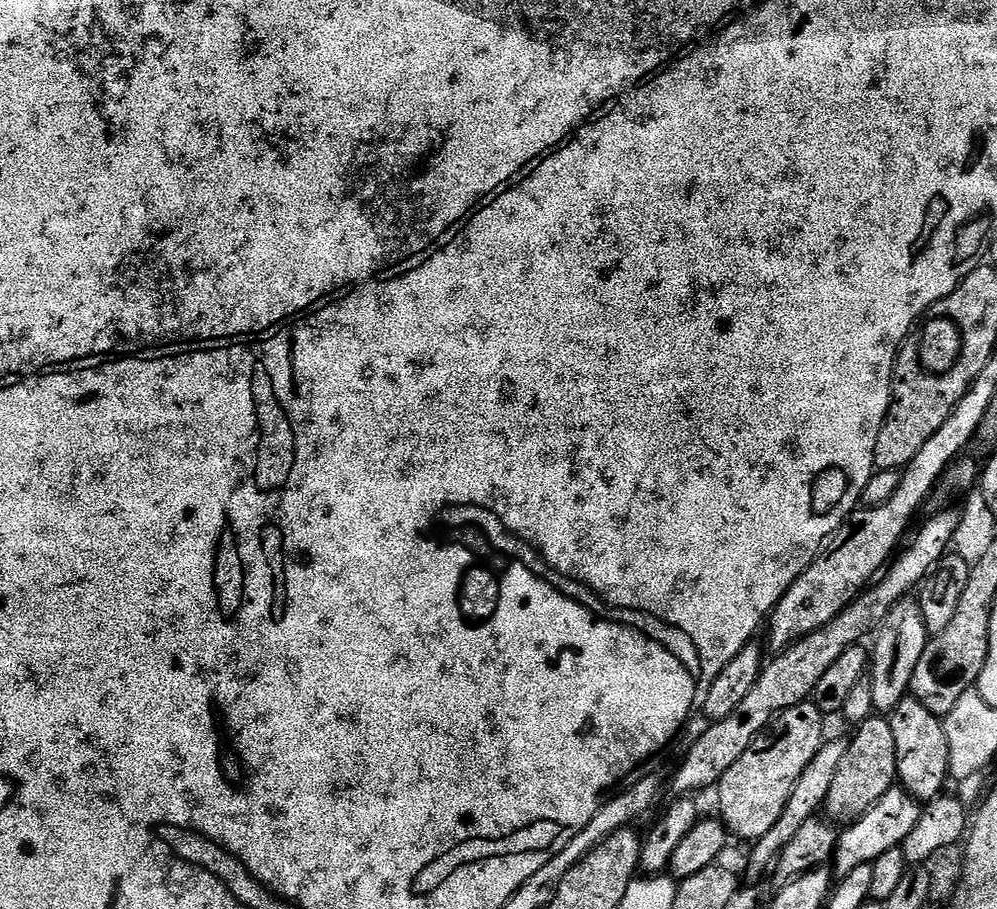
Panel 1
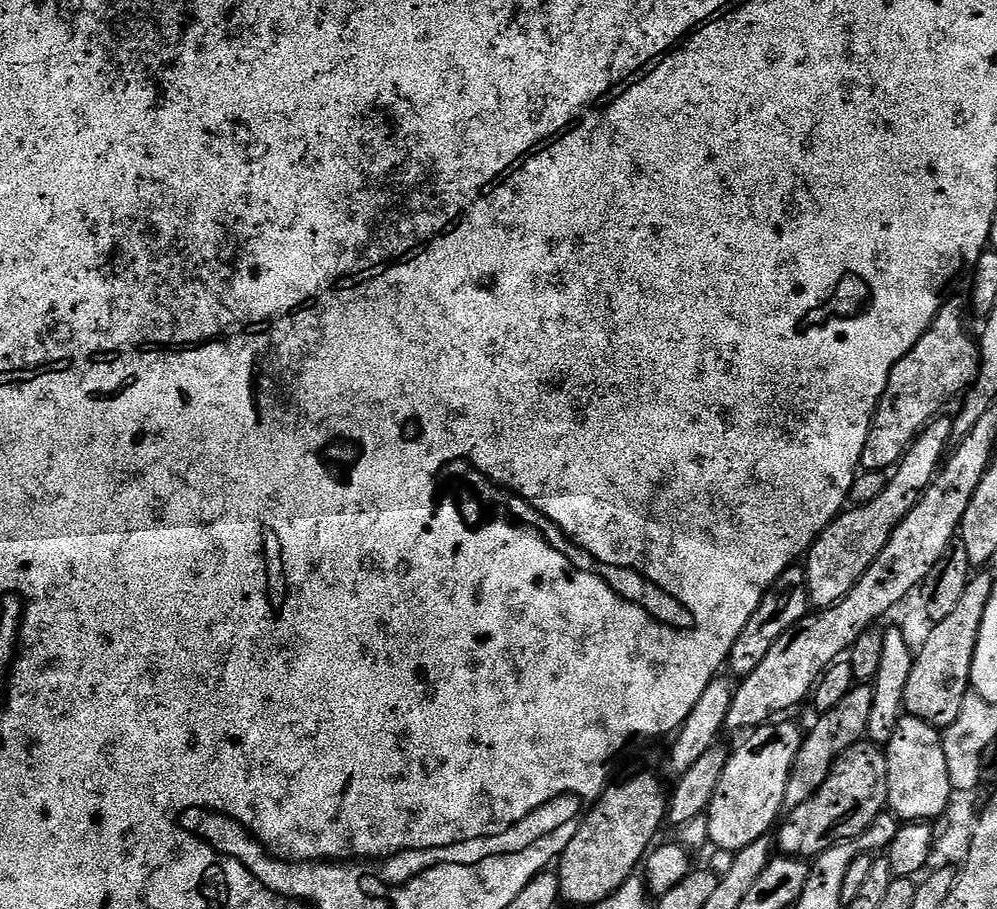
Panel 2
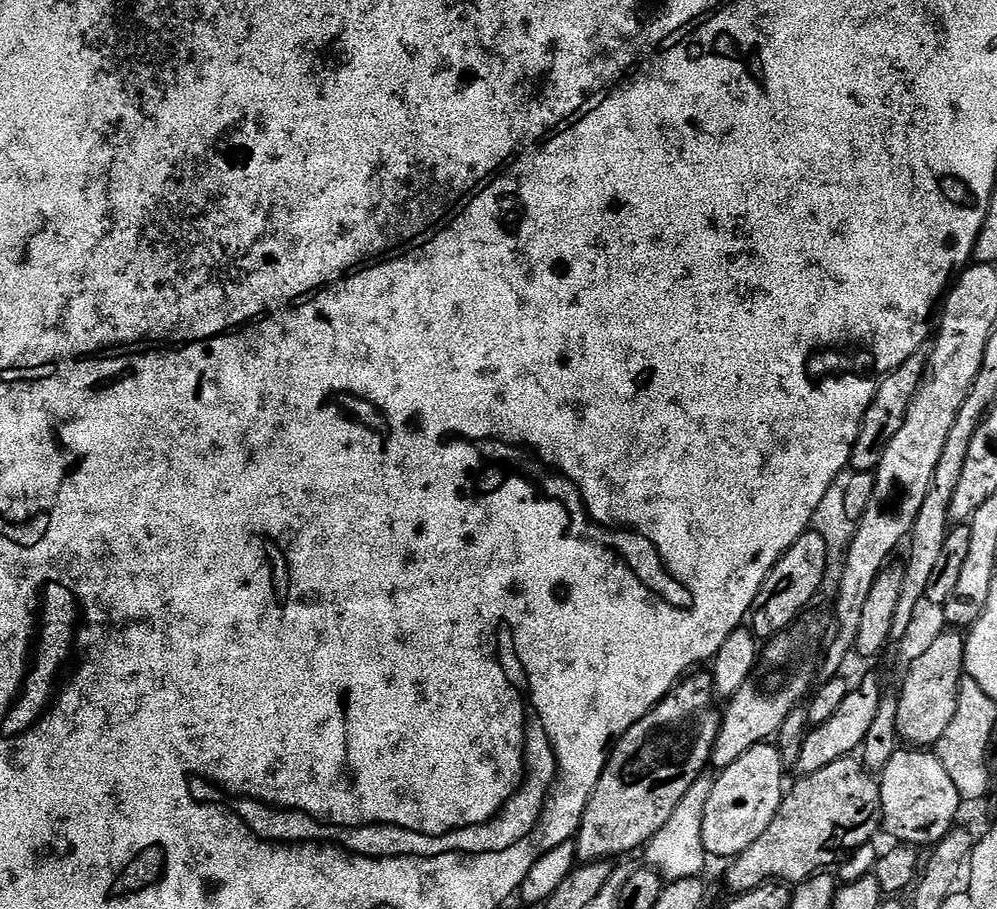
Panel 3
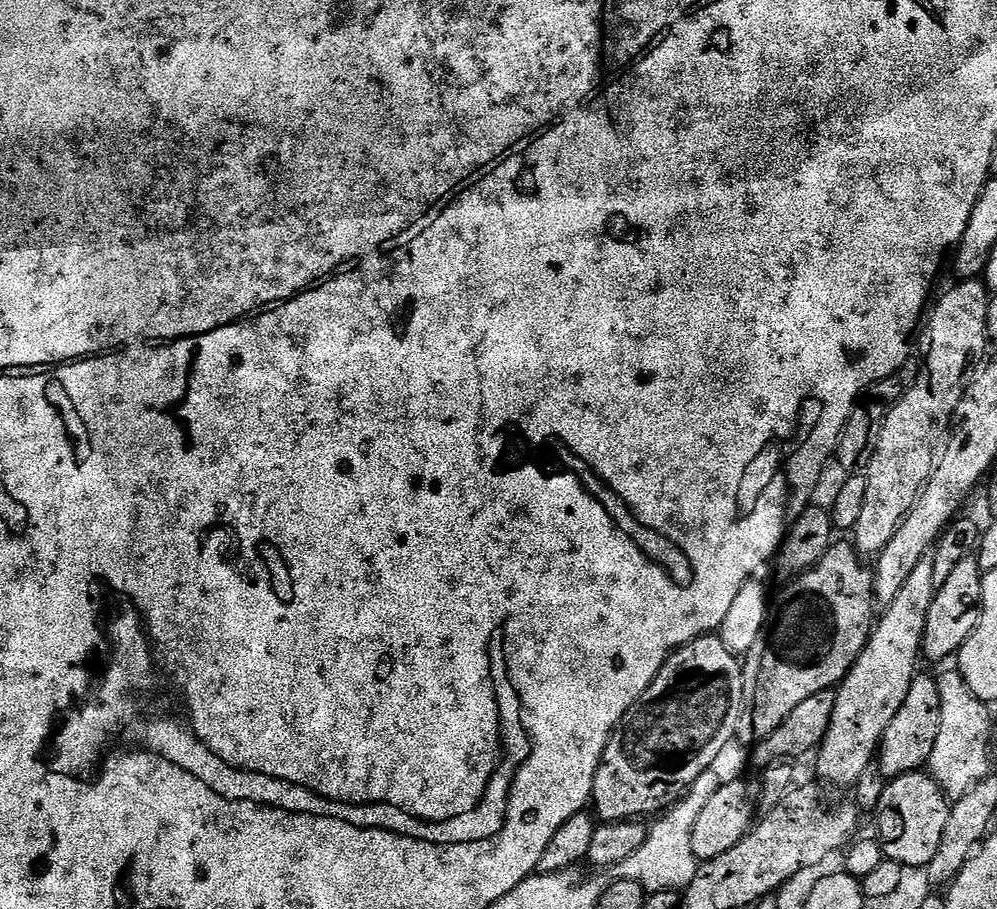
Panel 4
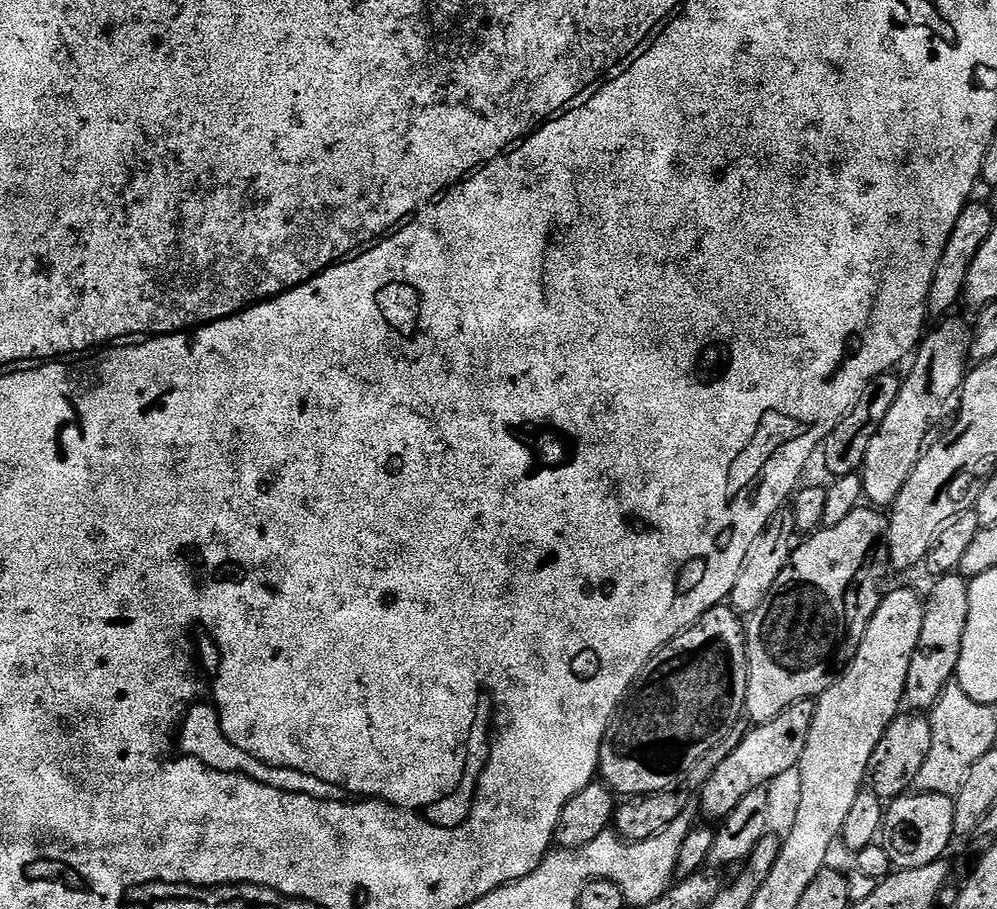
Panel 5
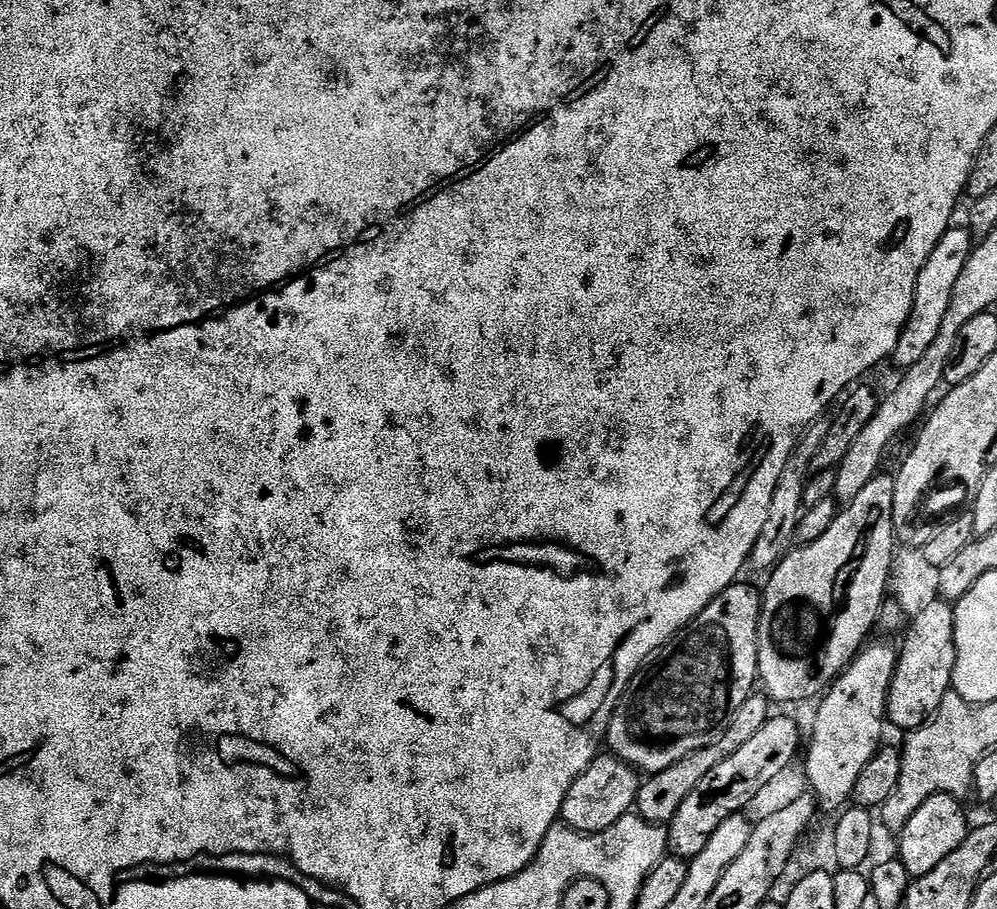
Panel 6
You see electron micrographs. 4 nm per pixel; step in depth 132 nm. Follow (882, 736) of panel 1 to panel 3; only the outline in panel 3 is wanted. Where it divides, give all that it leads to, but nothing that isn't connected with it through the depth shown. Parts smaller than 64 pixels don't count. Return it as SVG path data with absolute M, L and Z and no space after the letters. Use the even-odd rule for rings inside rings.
M855 755L840 756L834 762L830 762L830 766L822 766L822 770L809 776L800 776L797 781L793 788L791 785L785 791L778 814L774 822L766 826L762 838L758 838L758 842L754 842L741 856L735 857L729 863L732 864L728 868L729 893L749 892L769 882L783 882L795 886L801 880L808 880L817 875L821 870L828 870L832 863L837 863L841 854L847 854L858 846L869 843L876 828L878 832L880 781Z

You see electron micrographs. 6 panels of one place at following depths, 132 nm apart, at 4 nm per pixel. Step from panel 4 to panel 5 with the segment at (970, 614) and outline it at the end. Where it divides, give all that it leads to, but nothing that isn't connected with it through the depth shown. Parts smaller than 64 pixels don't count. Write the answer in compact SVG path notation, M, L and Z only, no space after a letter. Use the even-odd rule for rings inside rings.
M949 574L935 581L932 593L926 596L924 621L922 622L922 638L918 638L918 646L914 650L914 658L910 658L910 674L906 674L904 698L907 707L912 710L930 710L939 702L947 684L953 683L958 666L958 658L962 654L962 638L966 634L966 618L970 614L970 598L968 597L969 581L959 574Z

